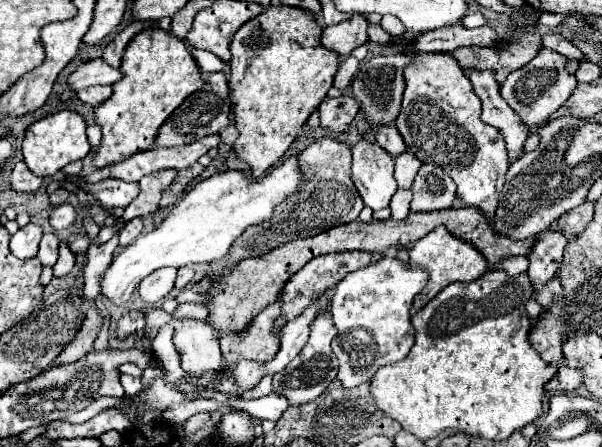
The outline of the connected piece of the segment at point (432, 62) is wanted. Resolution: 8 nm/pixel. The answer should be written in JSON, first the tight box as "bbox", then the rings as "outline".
{"bbox":[396,39,508,221],"outline":[[[404,39],[402,47],[408,57],[412,57],[412,63],[404,67],[404,79],[406,79],[406,89],[404,89],[404,99],[402,99],[402,111],[396,119],[396,127],[400,135],[404,137],[408,149],[422,161],[422,163],[434,163],[452,177],[456,183],[456,197],[466,205],[466,207],[476,207],[480,209],[490,221],[496,213],[498,197],[504,187],[506,171],[508,171],[508,155],[506,155],[506,145],[504,139],[496,129],[486,125],[480,119],[482,105],[476,93],[472,91],[472,83],[468,77],[460,71],[460,65],[452,59],[448,53],[420,53],[414,51],[412,47],[414,39]]]}

